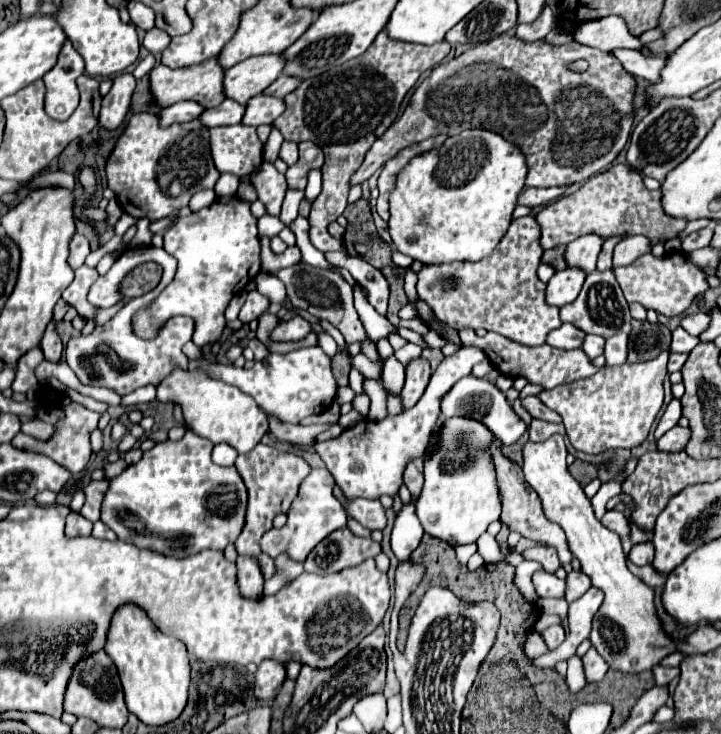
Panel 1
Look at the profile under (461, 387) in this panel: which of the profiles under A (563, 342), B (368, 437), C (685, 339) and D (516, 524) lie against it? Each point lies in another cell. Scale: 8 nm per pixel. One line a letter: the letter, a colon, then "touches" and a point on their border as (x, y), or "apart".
A: apart
B: touches (447, 393)
C: apart
D: touches (499, 438)

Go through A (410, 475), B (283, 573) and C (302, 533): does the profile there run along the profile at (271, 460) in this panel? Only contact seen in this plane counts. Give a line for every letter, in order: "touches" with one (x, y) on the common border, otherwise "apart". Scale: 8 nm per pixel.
A: apart
B: touches (276, 570)
C: touches (261, 547)

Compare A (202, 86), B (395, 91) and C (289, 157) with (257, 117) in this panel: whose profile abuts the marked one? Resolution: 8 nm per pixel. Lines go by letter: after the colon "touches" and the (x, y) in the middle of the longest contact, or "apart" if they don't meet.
A: apart
B: touches (281, 113)
C: apart

